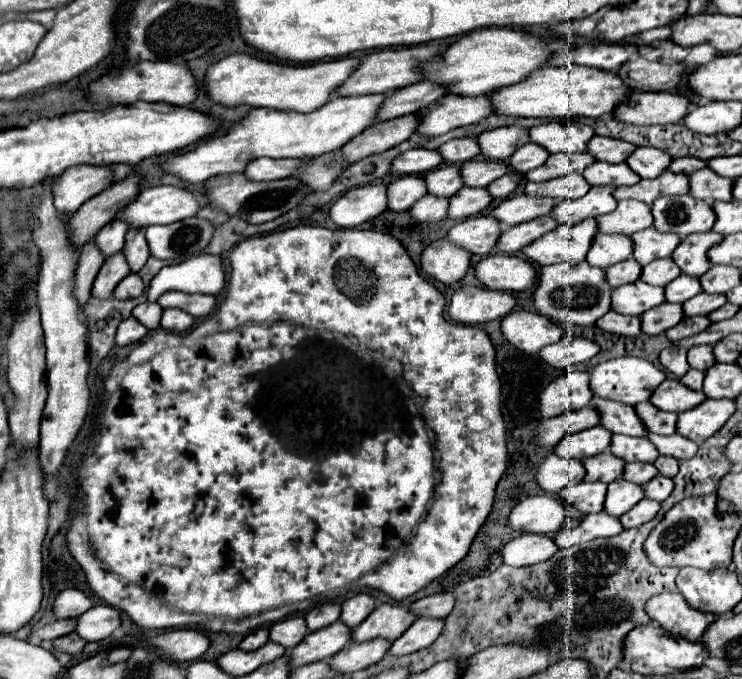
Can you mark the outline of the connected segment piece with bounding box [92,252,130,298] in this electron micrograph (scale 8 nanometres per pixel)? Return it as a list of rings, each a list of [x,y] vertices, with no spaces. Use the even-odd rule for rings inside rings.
[[[122,252],[108,256],[106,262],[102,264],[96,280],[94,280],[94,286],[92,286],[94,296],[110,298],[114,288],[118,286],[118,282],[124,280],[128,274],[130,274],[130,266],[126,264],[126,258],[124,258]]]

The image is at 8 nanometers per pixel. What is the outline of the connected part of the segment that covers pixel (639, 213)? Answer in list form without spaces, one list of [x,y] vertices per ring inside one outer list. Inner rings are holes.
[[[620,200],[618,208],[610,212],[608,216],[598,216],[598,230],[606,234],[634,234],[640,230],[646,230],[654,224],[654,216],[650,212],[648,204],[642,204],[638,200]],[[602,228],[636,228],[636,230],[602,230]]]

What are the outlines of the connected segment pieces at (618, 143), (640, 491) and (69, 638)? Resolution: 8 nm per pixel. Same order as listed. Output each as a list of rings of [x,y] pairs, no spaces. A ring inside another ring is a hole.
[[[594,136],[588,142],[588,152],[596,158],[596,160],[604,160],[610,164],[620,164],[626,162],[626,158],[634,152],[636,144],[630,144],[626,140],[618,140],[618,138],[608,138],[608,136]]]
[[[614,480],[608,484],[608,494],[604,502],[604,510],[612,516],[622,516],[632,506],[636,506],[644,498],[644,486],[630,484],[626,480]]]
[[[70,632],[70,634],[54,640],[54,648],[58,652],[66,652],[66,654],[78,654],[84,648],[84,644],[86,642],[76,632]]]

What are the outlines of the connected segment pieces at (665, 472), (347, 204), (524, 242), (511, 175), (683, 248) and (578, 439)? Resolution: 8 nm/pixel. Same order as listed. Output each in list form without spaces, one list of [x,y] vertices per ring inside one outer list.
[[[658,456],[658,460],[654,462],[654,466],[658,468],[658,472],[662,476],[674,478],[674,474],[678,474],[678,460],[674,460],[670,456]]]
[[[368,184],[342,194],[330,208],[330,218],[338,228],[354,228],[376,218],[388,208],[388,188],[384,184]]]
[[[554,214],[548,216],[540,216],[536,220],[518,224],[518,226],[510,226],[502,232],[496,250],[498,252],[506,252],[506,254],[516,254],[522,248],[526,248],[528,244],[532,244],[534,240],[542,238],[544,234],[548,234],[550,230],[554,230],[558,226],[558,220],[554,220]]]
[[[508,172],[506,176],[494,180],[494,184],[488,184],[488,192],[490,192],[494,198],[508,198],[508,196],[516,190],[516,186],[520,184],[520,180],[522,180],[522,174],[518,174],[518,172]]]
[[[704,232],[704,234],[690,234],[686,236],[678,248],[672,252],[674,262],[680,266],[684,274],[690,276],[702,276],[710,268],[710,260],[706,258],[706,252],[722,242],[724,236],[718,232]]]
[[[594,426],[576,434],[568,434],[562,438],[562,442],[556,446],[556,454],[564,458],[574,458],[574,460],[584,460],[590,456],[596,456],[604,452],[610,446],[612,434],[602,428]]]

